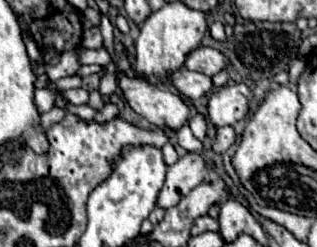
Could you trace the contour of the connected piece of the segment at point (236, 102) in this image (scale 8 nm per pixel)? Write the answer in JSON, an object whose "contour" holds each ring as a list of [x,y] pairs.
{"contour":[[[246,83],[226,85],[208,97],[208,117],[216,127],[234,125],[250,111],[252,89]]]}

